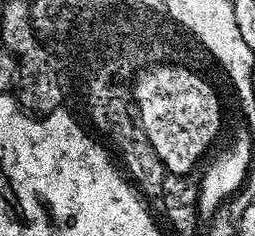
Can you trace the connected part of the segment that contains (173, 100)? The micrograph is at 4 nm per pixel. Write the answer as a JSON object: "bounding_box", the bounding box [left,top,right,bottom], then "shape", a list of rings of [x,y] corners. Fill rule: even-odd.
{"bounding_box":[138,69,225,174],"shape":[[[172,69],[158,70],[153,75],[143,77],[139,82],[138,94],[139,103],[143,108],[144,125],[147,125],[151,140],[170,166],[169,174],[190,174],[190,169],[206,155],[207,148],[214,143],[219,128],[225,125],[225,119],[216,113],[216,102],[219,98],[212,96],[211,89],[196,80],[196,77],[192,77],[190,73]]]}

